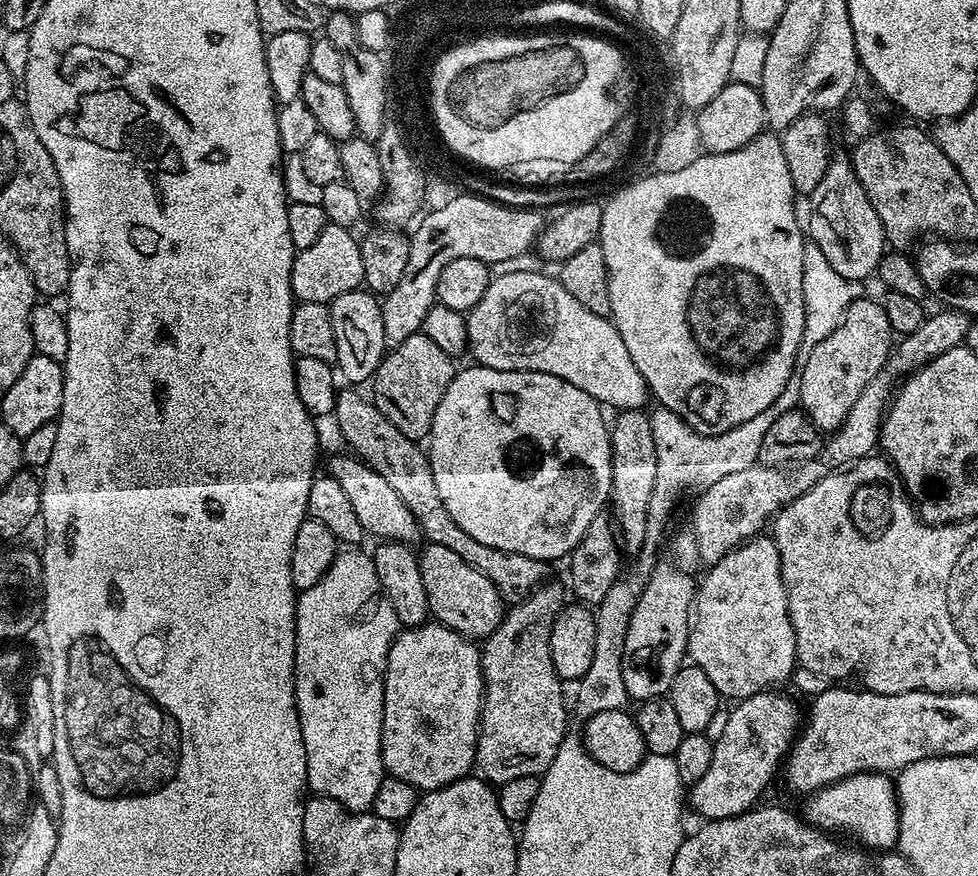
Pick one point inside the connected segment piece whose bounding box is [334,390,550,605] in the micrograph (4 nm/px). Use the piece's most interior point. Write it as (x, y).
(403, 462)

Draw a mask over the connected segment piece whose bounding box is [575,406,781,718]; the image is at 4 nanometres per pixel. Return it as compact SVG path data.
M659 406L651 409L648 421L654 433L654 450L658 458L658 478L654 480L654 490L650 494L650 510L646 514L646 538L639 552L635 553L632 565L610 586L606 598L595 605L596 637L594 638L594 659L590 662L590 670L575 685L576 704L580 707L581 717L587 718L596 712L605 712L611 708L624 708L630 697L626 690L626 682L622 682L622 654L624 653L624 635L630 626L630 618L634 614L634 606L646 586L650 582L650 574L655 570L660 552L660 543L664 540L664 531L668 528L668 519L676 508L676 503L688 491L709 488L718 478L726 474L734 474L737 470L752 468L760 459L762 438L779 418L781 409L773 406L762 410L750 422L742 422L742 426L734 426L734 430L726 430L717 436L698 434L678 414L668 408Z

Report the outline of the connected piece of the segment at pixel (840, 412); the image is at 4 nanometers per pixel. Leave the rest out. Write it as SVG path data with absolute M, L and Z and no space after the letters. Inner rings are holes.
M868 299L855 300L848 307L837 329L810 350L809 357L802 361L799 369L799 407L821 433L831 434L844 425L850 406L858 402L858 394L862 394L874 374L884 369L884 363L892 353L894 333L890 318L886 318L886 310L879 299Z

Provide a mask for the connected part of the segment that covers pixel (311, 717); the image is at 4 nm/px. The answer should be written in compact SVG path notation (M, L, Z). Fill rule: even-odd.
M344 550L322 578L296 597L296 705L306 742L308 786L317 796L334 798L350 812L367 812L385 778L382 762L384 672L390 646L401 624L378 582L378 570L366 551Z

